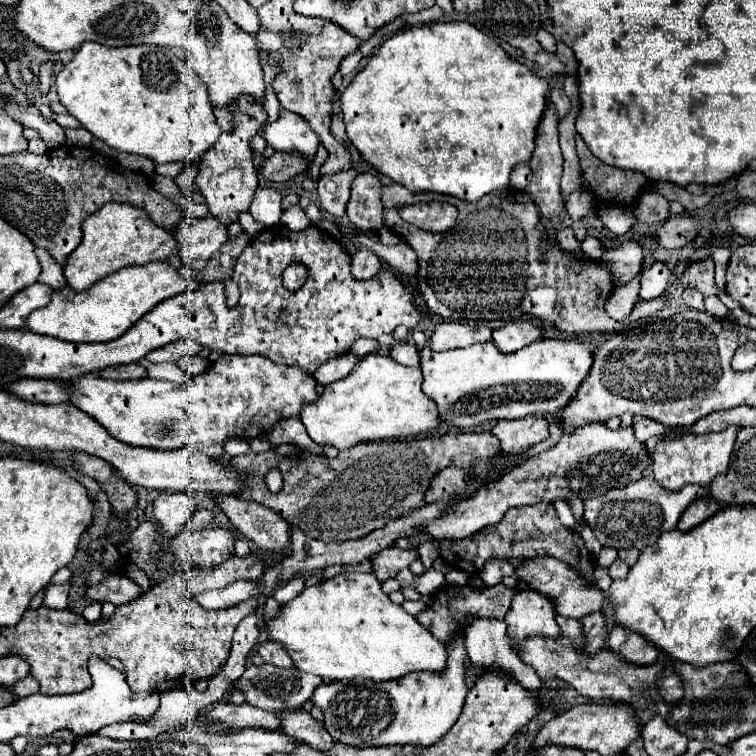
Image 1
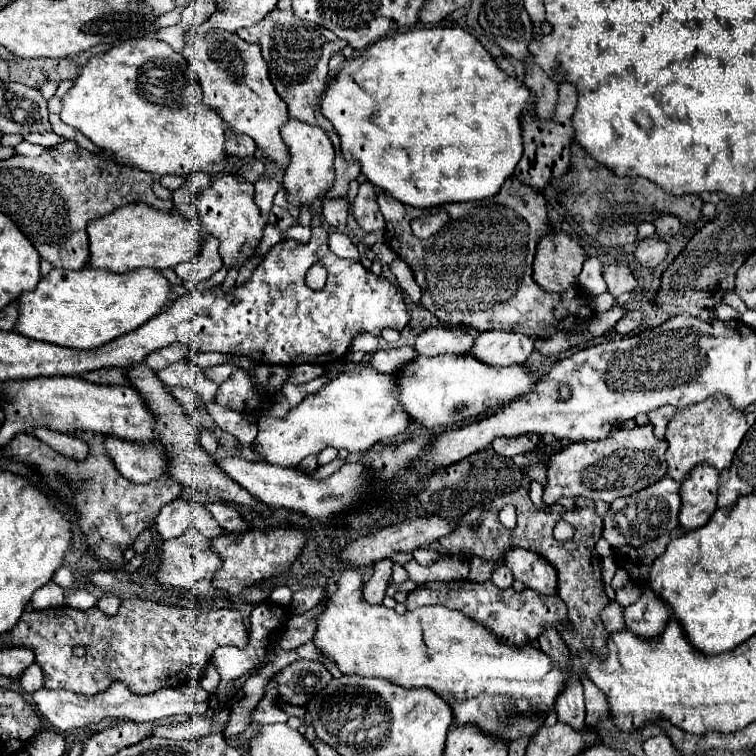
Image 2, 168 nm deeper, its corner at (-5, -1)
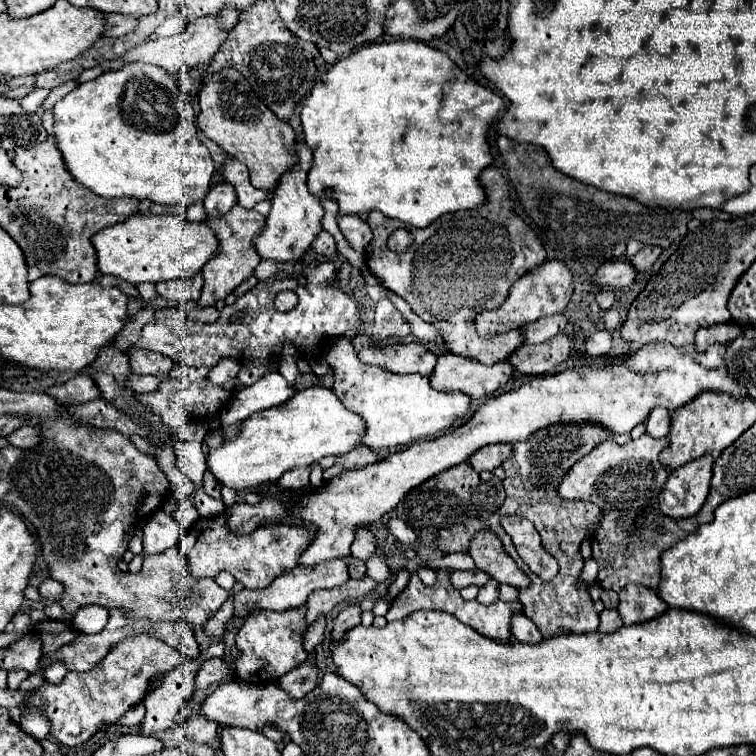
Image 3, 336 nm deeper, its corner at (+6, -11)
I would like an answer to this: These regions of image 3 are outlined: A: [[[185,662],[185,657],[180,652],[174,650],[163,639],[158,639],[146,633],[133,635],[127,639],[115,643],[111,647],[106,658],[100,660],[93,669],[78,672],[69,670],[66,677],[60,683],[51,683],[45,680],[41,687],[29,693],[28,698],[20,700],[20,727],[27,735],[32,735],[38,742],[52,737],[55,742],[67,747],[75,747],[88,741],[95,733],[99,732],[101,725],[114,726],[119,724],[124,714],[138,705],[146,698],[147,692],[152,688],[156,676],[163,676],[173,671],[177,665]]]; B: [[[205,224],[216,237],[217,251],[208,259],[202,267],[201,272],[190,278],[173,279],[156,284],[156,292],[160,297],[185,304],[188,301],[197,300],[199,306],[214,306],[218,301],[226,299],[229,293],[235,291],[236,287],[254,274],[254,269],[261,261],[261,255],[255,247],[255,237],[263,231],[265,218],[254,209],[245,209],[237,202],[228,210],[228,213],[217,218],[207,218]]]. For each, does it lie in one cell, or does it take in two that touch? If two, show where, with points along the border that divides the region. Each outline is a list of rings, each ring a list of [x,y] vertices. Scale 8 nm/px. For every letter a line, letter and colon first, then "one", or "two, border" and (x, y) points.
A: two, border (27, 698), (31, 705), (36, 705), (46, 713), (51, 723), (50, 736)
B: two, border (201, 272), (203, 284), (197, 300)

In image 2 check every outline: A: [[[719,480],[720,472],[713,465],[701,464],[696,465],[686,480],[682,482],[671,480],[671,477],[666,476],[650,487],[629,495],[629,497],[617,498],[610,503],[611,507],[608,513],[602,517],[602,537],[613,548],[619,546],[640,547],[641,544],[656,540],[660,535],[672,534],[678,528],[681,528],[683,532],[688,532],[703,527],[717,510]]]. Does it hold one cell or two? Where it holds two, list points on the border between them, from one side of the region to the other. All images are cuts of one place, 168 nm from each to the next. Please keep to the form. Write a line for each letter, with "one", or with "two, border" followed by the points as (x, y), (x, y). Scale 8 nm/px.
A: two, border (680, 482), (680, 508), (677, 518), (680, 527)

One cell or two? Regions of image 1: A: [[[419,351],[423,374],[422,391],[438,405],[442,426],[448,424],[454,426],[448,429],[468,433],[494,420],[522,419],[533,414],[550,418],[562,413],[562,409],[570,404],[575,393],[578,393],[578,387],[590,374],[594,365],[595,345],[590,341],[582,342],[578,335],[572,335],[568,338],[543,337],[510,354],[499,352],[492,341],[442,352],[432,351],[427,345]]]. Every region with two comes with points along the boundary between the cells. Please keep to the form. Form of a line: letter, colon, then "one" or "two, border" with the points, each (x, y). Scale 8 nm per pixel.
A: one

